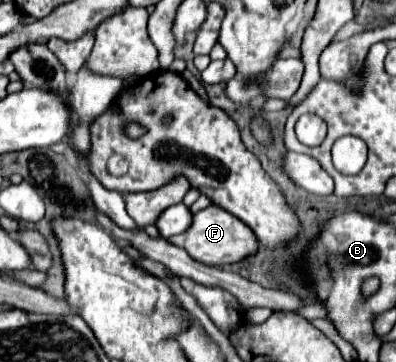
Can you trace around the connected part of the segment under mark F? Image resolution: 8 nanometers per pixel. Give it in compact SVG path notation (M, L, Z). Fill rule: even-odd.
M208 205L206 209L194 213L192 225L188 227L188 231L184 231L182 235L174 235L168 241L176 247L186 249L192 259L202 261L206 265L216 265L216 267L236 263L236 261L252 255L258 249L258 243L256 243L252 229L246 223L242 223L238 217L234 217L232 213L228 213L226 209L222 209L218 205Z

